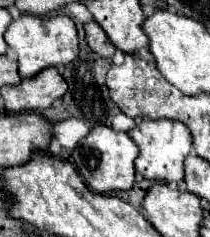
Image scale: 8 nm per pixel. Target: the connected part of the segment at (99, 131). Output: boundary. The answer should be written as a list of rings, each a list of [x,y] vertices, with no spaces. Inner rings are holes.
[[[93,126],[91,132],[77,144],[73,150],[73,164],[83,178],[83,182],[99,192],[107,194],[113,190],[129,190],[135,182],[135,168],[133,160],[139,156],[137,144],[129,138],[127,132],[113,130],[111,126]]]

